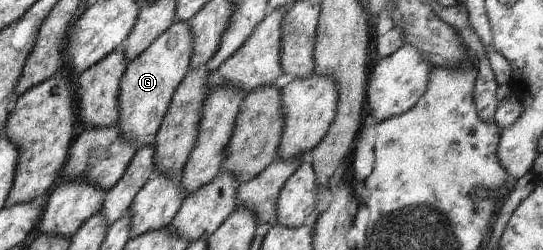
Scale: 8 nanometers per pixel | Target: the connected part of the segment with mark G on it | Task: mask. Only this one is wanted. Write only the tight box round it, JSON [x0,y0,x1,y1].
[118,21,192,149]

